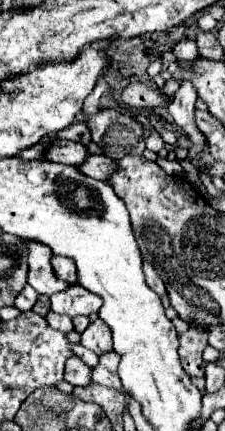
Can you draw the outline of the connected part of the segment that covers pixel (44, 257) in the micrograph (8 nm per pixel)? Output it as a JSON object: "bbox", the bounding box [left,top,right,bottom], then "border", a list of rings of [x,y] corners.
{"bbox":[25,242,67,296],"border":[[[25,242],[27,248],[27,260],[29,260],[29,276],[27,282],[45,296],[51,296],[55,292],[61,292],[67,288],[67,284],[57,278],[55,270],[51,268],[51,258],[53,252],[49,250],[49,246],[41,246],[39,242]]]}

